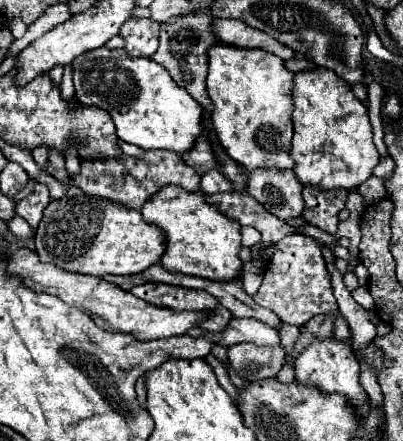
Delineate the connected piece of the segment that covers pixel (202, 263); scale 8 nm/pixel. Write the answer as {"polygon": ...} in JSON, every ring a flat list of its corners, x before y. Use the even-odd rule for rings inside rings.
{"polygon":[[179,185,161,187,153,199,149,199,141,215,149,225,155,225,165,235,165,253,161,257,161,265,169,267,169,271,181,271,185,275,197,275,205,279,237,279,241,271,239,261,239,249,241,249,241,235,235,219,223,215,217,211,215,205,211,205,203,191,185,191]]}

